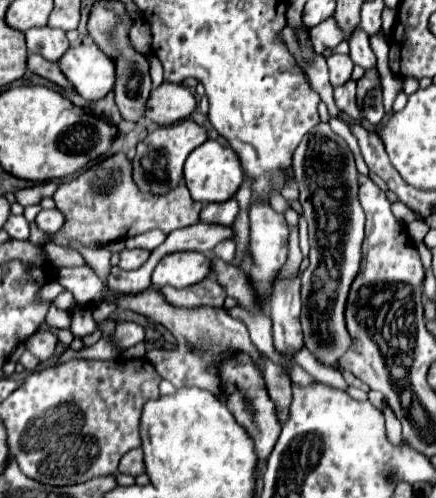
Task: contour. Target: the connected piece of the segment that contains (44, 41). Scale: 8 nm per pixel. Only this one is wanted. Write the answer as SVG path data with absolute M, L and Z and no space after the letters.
M49 26L31 28L25 32L27 36L27 48L29 52L35 52L51 62L57 62L59 56L63 56L69 48L69 40L63 30L55 30Z

